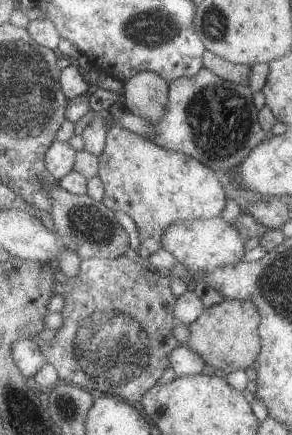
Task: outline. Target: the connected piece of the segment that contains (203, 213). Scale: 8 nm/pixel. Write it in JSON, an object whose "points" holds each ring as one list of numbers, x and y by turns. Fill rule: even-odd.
{"points":[[116,123,107,132,107,147,99,156,101,164,99,177,105,184,104,202,113,210,127,214,135,223,140,234,140,246,135,251,143,258,151,258,154,252,163,248,163,234,172,224,181,220,211,219,220,217,227,205,227,190,221,181,221,174,206,166,197,158,182,151,166,147,143,138]]}

